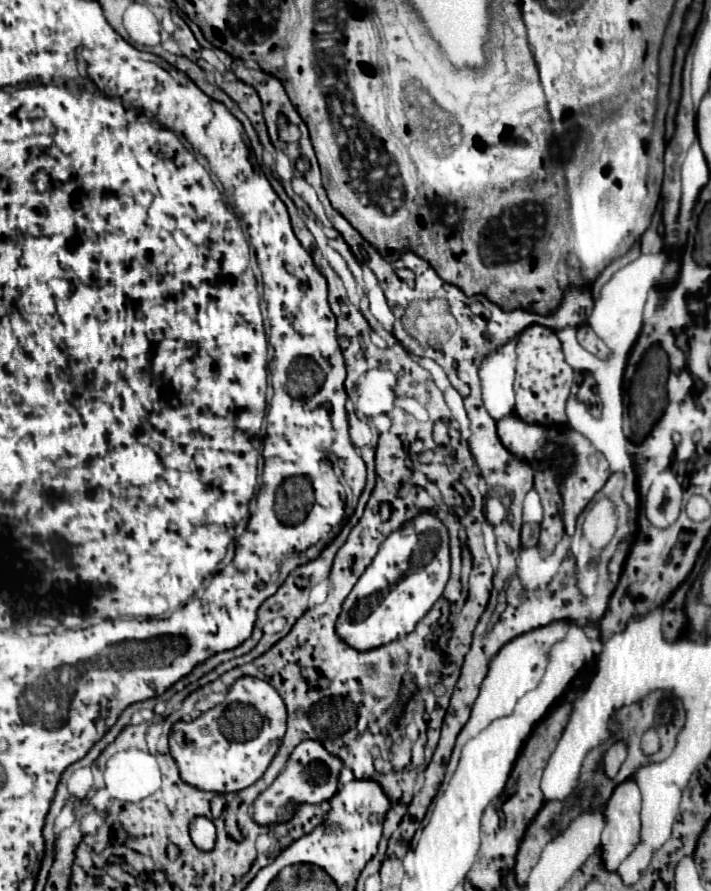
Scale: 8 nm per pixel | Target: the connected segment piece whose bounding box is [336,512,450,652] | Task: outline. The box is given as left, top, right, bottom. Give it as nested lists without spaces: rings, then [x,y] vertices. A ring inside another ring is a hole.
[[[428,512],[416,516],[412,526],[412,530],[392,532],[380,544],[372,564],[342,604],[336,636],[358,652],[368,652],[410,634],[444,592],[450,576],[448,530],[440,518]]]

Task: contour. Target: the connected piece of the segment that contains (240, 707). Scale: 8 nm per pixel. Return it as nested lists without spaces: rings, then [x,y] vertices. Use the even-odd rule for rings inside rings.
[[[240,678],[226,694],[226,702],[210,708],[192,722],[178,720],[170,732],[170,754],[180,778],[218,794],[240,792],[252,786],[268,768],[286,732],[286,706],[280,694],[264,680]]]

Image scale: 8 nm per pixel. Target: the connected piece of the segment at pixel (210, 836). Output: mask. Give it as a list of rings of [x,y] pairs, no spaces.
[[[198,816],[190,822],[190,836],[192,836],[192,842],[196,844],[196,848],[208,852],[208,850],[214,848],[216,828],[214,828],[212,820],[208,820],[204,816]]]

